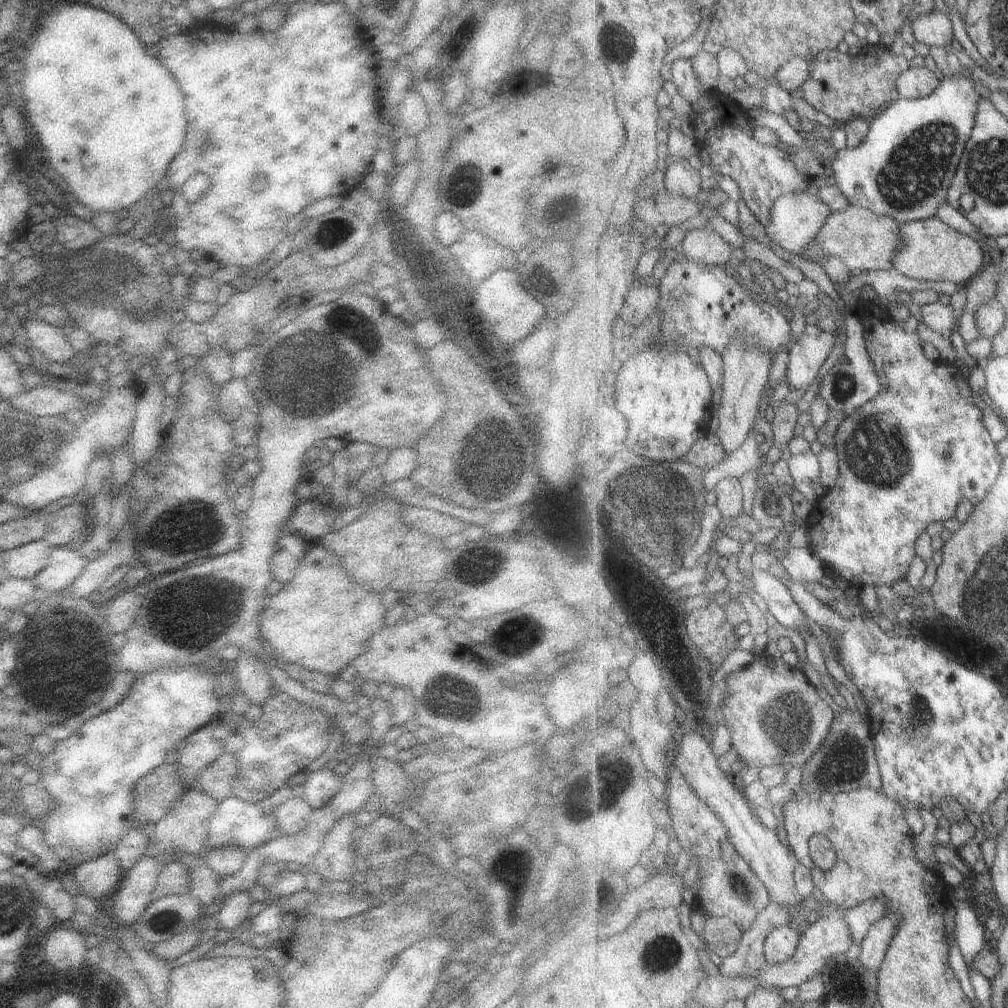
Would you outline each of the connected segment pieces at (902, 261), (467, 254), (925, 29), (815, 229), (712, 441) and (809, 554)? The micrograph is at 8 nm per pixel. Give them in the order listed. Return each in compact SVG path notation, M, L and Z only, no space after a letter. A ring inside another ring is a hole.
M939 217L926 221L913 221L901 226L901 236L905 245L895 254L894 268L909 278L926 281L953 281L963 286L973 280L986 262L984 248L970 236L952 229Z
M466 232L462 240L450 246L450 252L458 266L476 282L486 280L494 270L506 268L506 258L510 256L504 246L496 246L496 242L480 232Z
M934 8L931 12L913 18L911 26L920 43L932 47L946 47L955 44L954 22L950 14Z
M791 193L778 198L772 206L768 220L762 222L772 245L782 247L790 253L801 254L808 243L812 243L822 227L826 225L832 210L818 197L808 193Z
M718 434L701 439L683 460L706 471L719 466L727 458L727 448Z
M791 544L786 545L789 553L784 556L783 565L788 575L804 584L809 582L820 583L821 577L826 572L825 563L813 552L812 548L794 548Z

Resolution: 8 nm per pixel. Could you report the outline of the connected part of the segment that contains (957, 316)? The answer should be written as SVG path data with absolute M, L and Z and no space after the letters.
M942 302L921 303L922 321L928 327L939 333L944 338L949 338L956 325L961 325L962 312L954 311L954 308L942 304Z

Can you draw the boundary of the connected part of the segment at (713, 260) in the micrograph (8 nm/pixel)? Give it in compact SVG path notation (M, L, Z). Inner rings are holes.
M710 226L694 229L687 232L687 237L682 242L684 255L699 264L725 267L729 264L734 247L726 242L716 230Z

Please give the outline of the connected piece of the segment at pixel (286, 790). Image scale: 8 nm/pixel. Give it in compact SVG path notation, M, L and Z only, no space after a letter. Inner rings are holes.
M287 785L281 787L280 790L274 791L265 800L256 803L245 802L233 795L228 796L219 804L218 809L212 816L203 853L204 858L208 851L225 848L226 846L238 846L248 855L254 848L261 847L265 843L277 839L282 835L277 826L278 808L295 791Z

